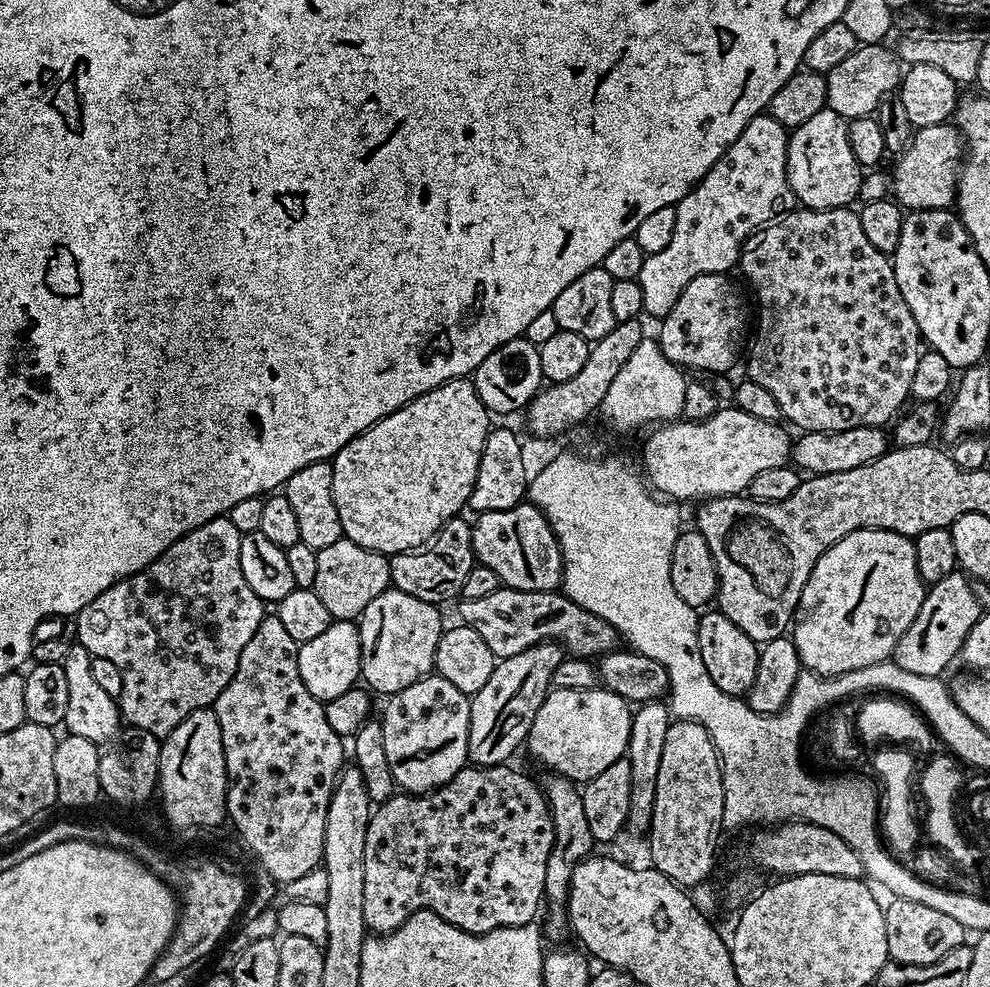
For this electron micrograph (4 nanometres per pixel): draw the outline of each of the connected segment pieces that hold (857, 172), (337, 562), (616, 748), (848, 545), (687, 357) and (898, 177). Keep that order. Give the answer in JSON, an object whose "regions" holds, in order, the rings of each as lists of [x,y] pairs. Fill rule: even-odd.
{"regions":[[[[825,106],[818,114],[814,114],[812,118],[806,120],[806,122],[802,122],[801,125],[796,128],[791,129],[790,135],[788,137],[788,187],[793,194],[796,195],[797,201],[805,208],[847,208],[853,202],[852,199],[857,199],[860,196],[860,182],[862,179],[862,169],[860,167],[859,162],[854,158],[854,150],[850,150],[850,138],[848,137],[848,121],[844,120],[838,114],[834,114],[834,110],[830,110],[827,106]]],[[[341,538],[331,546],[319,549],[318,574],[314,577],[312,591],[322,598],[326,610],[330,610],[333,620],[355,621],[378,598],[378,594],[388,591],[390,578],[389,557],[382,552],[375,552],[366,546],[358,546],[358,542]]],[[[603,686],[586,690],[552,688],[542,706],[538,706],[538,714],[534,714],[526,749],[538,763],[548,767],[549,773],[577,782],[593,780],[606,766],[625,759],[632,713],[629,701]]],[[[863,528],[857,532],[846,534],[846,538],[842,538],[834,546],[830,546],[830,550],[826,550],[826,554],[822,554],[822,558],[818,558],[818,562],[814,566],[814,570],[810,574],[806,586],[802,590],[800,601],[796,603],[794,623],[791,625],[790,635],[800,655],[801,665],[807,671],[815,672],[818,676],[831,678],[833,676],[841,676],[847,672],[853,672],[854,670],[869,668],[875,664],[885,663],[891,657],[894,646],[898,646],[898,638],[902,638],[902,634],[906,634],[910,622],[914,622],[914,618],[924,601],[925,591],[925,582],[918,574],[916,546],[909,537],[898,534],[897,532],[887,532],[881,528]]],[[[710,273],[694,278],[678,302],[659,321],[658,339],[662,354],[681,369],[697,368],[700,372],[724,374],[736,360],[740,343],[744,340],[744,308],[740,296],[729,277],[721,273]]],[[[949,122],[938,126],[917,128],[912,133],[912,141],[908,147],[895,157],[896,165],[890,168],[890,192],[897,204],[905,210],[951,209],[958,196],[958,177],[962,167],[962,157],[966,152],[966,144],[955,123]]]]}

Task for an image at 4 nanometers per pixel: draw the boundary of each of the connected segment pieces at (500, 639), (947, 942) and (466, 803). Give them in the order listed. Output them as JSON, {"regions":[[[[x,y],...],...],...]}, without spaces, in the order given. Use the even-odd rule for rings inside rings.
{"regions":[[[[501,586],[486,598],[461,599],[459,604],[459,619],[482,637],[497,658],[522,654],[522,650],[545,642],[559,642],[565,653],[576,658],[599,658],[618,648],[618,630],[611,619],[587,612],[556,590],[527,592]]],[[[899,898],[889,901],[884,908],[889,961],[910,966],[926,966],[938,962],[938,958],[946,958],[950,950],[965,943],[966,929],[962,922],[958,922],[958,918],[942,914],[942,910],[934,910],[934,906],[922,906],[922,902],[910,902]]],[[[507,763],[495,764],[494,766],[465,766],[462,770],[458,770],[458,774],[454,774],[454,778],[450,778],[450,782],[446,782],[441,788],[436,788],[432,792],[423,794],[397,794],[389,798],[385,804],[379,805],[373,811],[368,829],[366,830],[366,886],[364,887],[364,923],[373,933],[387,934],[396,928],[401,928],[415,912],[433,912],[438,914],[438,918],[442,918],[446,922],[450,922],[455,928],[460,928],[464,932],[469,932],[475,936],[481,936],[487,932],[493,932],[500,928],[500,922],[508,922],[512,920],[512,890],[508,892],[510,896],[502,898],[502,882],[510,882],[504,880],[504,874],[518,874],[518,900],[516,900],[516,920],[518,926],[523,924],[531,924],[537,919],[536,911],[542,908],[544,900],[544,883],[546,882],[546,861],[544,858],[550,858],[550,832],[554,832],[554,822],[552,814],[546,814],[542,806],[532,800],[526,798],[526,794],[522,794],[522,786],[524,782],[508,782]],[[492,822],[496,822],[494,826],[498,828],[496,834],[488,834]]]]}

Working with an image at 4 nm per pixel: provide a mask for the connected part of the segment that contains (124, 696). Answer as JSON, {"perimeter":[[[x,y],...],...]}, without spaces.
{"perimeter":[[[227,515],[214,518],[194,530],[190,530],[174,546],[170,546],[150,566],[146,566],[137,576],[127,576],[125,580],[119,580],[110,590],[98,594],[94,602],[87,604],[82,611],[76,613],[74,619],[76,622],[76,638],[84,649],[93,657],[106,658],[107,661],[114,662],[118,666],[118,671],[122,676],[122,690],[118,699],[120,705],[120,715],[131,727],[141,728],[150,734],[158,737],[166,737],[176,729],[179,724],[194,710],[199,708],[212,708],[216,703],[218,694],[226,690],[226,686],[234,678],[238,670],[238,658],[242,658],[242,650],[246,650],[246,642],[254,638],[254,630],[264,620],[266,615],[266,604],[250,590],[250,585],[242,574],[242,554],[240,553],[240,537],[242,533],[234,526],[234,522],[228,520]]]}

